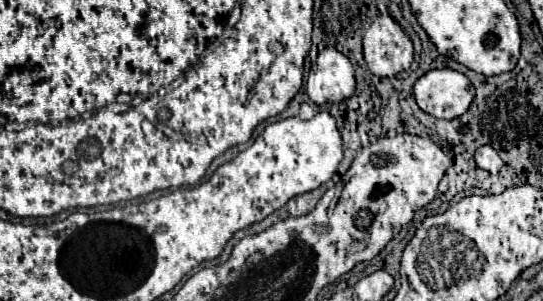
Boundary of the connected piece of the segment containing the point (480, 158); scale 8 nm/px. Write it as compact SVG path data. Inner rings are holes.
M483 145L483 147L479 147L479 149L475 151L475 163L477 163L481 169L489 171L491 175L499 173L499 169L503 167L503 161L501 161L499 153L497 153L491 145Z

